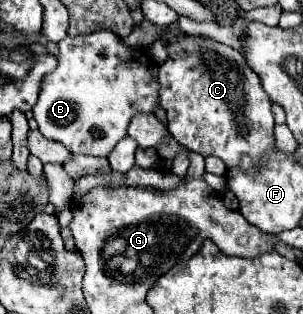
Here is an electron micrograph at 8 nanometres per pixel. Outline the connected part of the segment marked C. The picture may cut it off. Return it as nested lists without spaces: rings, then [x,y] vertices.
[[[179,34],[177,40],[173,40],[173,42],[169,44],[169,58],[159,66],[159,84],[161,84],[161,88],[159,88],[159,104],[161,104],[161,106],[165,108],[165,112],[167,112],[167,130],[171,132],[171,136],[173,136],[181,146],[185,146],[185,148],[191,150],[191,152],[199,152],[199,154],[203,154],[203,156],[213,154],[213,156],[221,158],[221,160],[227,164],[227,168],[237,166],[243,154],[249,154],[255,162],[259,162],[259,160],[265,158],[265,152],[269,150],[269,146],[271,146],[273,140],[275,140],[275,138],[273,138],[273,126],[275,126],[275,124],[273,124],[273,112],[271,112],[271,98],[267,96],[267,92],[263,92],[263,86],[261,86],[259,76],[255,76],[255,72],[251,72],[249,64],[245,62],[245,56],[243,56],[241,52],[233,50],[233,48],[227,46],[227,44],[219,44],[217,40],[213,40],[213,38],[209,38],[209,36],[185,36],[185,34]]]

